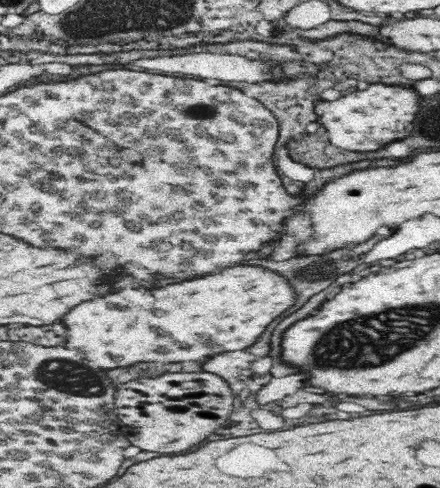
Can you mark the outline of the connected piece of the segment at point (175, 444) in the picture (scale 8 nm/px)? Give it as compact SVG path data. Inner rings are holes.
M178 372L178 374L164 374L158 378L138 378L126 384L120 384L116 388L116 408L124 412L120 420L128 424L132 420L132 428L136 428L136 440L130 440L132 446L138 446L140 450L148 452L160 452L160 454L176 454L176 452L188 452L190 448L196 448L204 436L212 436L216 429L232 420L233 403L236 401L228 381L217 374L210 372Z

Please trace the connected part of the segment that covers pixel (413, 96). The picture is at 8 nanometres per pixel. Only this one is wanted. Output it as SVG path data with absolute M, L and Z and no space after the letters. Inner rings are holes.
M372 83L364 90L351 91L336 100L318 100L314 103L317 122L332 145L354 152L380 150L384 144L406 138L414 126L412 122L416 120L420 108L420 96L410 86L412 84L405 86Z

